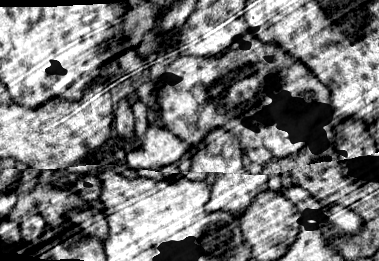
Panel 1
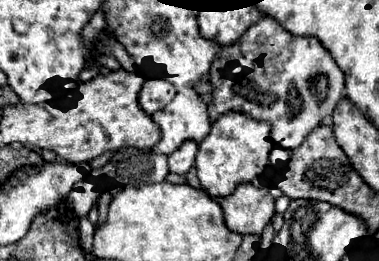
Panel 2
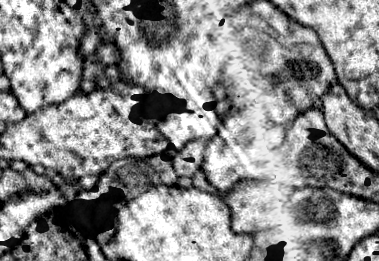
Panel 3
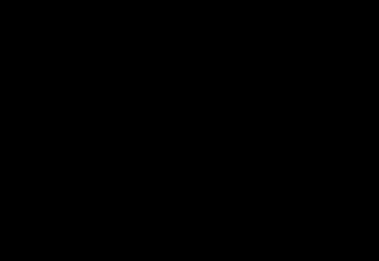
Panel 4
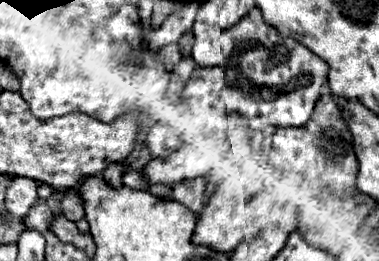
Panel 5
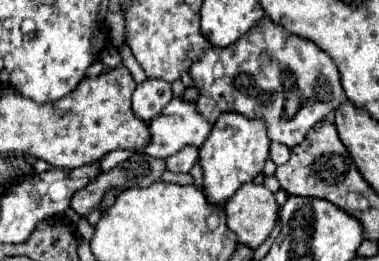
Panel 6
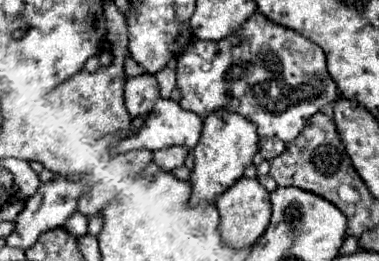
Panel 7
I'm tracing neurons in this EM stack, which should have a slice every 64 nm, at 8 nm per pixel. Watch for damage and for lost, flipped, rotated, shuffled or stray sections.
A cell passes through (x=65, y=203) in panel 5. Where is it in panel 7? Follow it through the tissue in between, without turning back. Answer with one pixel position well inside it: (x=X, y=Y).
(x=91, y=203)

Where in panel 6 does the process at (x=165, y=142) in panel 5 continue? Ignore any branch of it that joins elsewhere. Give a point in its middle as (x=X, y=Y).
(x=149, y=98)

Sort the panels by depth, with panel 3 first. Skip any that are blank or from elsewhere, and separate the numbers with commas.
3, 2, 6, 7, 1, 5

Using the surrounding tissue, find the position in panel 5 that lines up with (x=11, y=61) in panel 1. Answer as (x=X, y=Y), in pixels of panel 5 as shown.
(x=34, y=83)

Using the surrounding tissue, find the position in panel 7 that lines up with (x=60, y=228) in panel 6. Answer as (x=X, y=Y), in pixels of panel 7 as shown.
(x=68, y=236)

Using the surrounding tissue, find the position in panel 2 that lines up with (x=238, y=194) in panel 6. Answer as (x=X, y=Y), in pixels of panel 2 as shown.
(x=236, y=196)

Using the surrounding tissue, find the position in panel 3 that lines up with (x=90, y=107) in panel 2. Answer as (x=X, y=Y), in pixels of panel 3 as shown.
(x=90, y=118)

